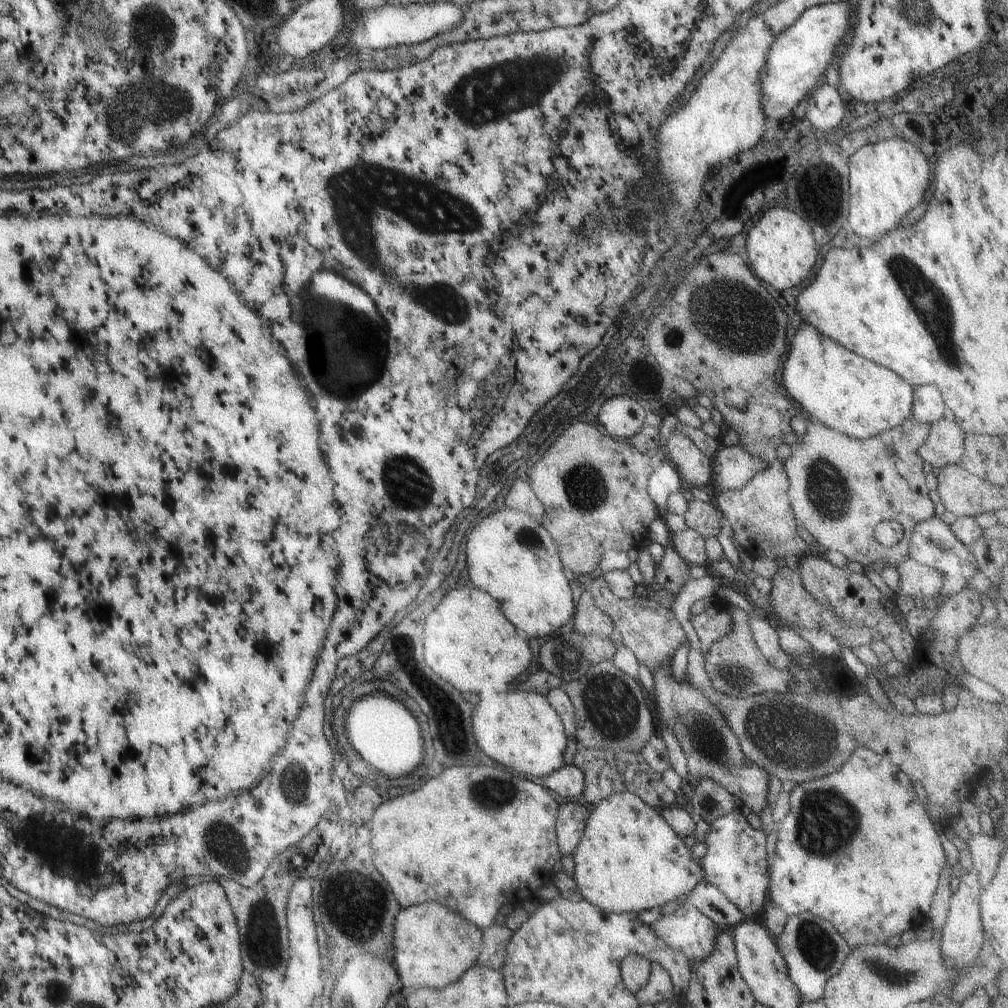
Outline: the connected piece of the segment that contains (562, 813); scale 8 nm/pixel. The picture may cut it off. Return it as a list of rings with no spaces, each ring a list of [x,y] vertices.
[[[577,801],[558,804],[554,831],[560,856],[572,853],[582,835],[589,813],[590,811]]]

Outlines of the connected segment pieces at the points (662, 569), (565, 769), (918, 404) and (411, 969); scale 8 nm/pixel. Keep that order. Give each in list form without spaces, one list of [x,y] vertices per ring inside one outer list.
[[[667,544],[660,562],[654,567],[654,573],[652,584],[657,583],[663,590],[677,594],[688,579],[688,564]]]
[[[563,764],[543,778],[545,788],[561,798],[575,798],[582,793],[583,773],[575,765]]]
[[[921,385],[914,388],[912,394],[911,416],[922,423],[930,425],[939,420],[944,404],[939,389],[933,385]]]
[[[435,901],[415,904],[402,908],[393,922],[393,958],[396,974],[403,991],[412,991],[421,987],[440,989],[454,983],[468,968],[474,965],[481,948],[482,929],[468,923],[462,916],[451,912]]]

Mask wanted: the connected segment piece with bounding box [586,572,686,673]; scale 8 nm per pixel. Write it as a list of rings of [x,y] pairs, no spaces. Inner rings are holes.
[[[601,572],[589,582],[586,589],[591,593],[596,607],[611,619],[613,630],[608,637],[615,648],[624,646],[627,650],[631,650],[638,664],[646,666],[651,673],[663,666],[670,668],[674,652],[686,641],[685,632],[670,609],[643,596],[618,599],[610,591]]]

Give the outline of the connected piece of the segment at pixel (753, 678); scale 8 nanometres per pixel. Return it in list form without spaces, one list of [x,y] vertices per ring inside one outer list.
[[[730,604],[726,613],[730,620],[728,633],[713,641],[703,655],[704,669],[712,687],[717,692],[740,699],[757,693],[787,691],[787,682],[792,682],[788,666],[779,671],[767,664],[752,640],[752,632],[748,625],[749,614]]]

